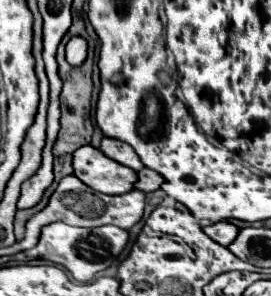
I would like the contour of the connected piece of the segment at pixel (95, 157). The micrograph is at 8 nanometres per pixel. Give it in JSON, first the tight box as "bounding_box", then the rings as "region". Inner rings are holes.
{"bounding_box":[74,145,136,195],"region":[[[90,145],[80,147],[74,151],[74,175],[100,193],[120,195],[134,189],[136,173],[112,159],[108,159],[100,149],[94,149]]]}

